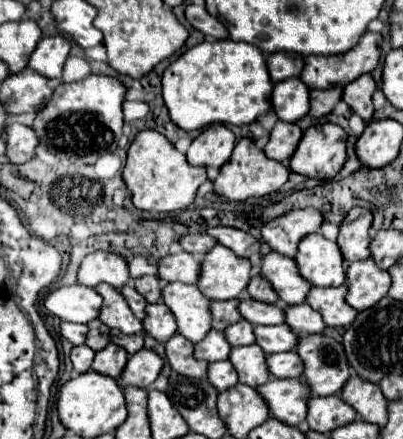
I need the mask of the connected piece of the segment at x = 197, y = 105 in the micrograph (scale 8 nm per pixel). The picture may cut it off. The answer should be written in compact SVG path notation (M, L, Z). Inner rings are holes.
M214 40L186 50L162 76L162 100L170 120L186 130L200 130L208 124L250 124L270 108L272 82L262 52L246 42Z

